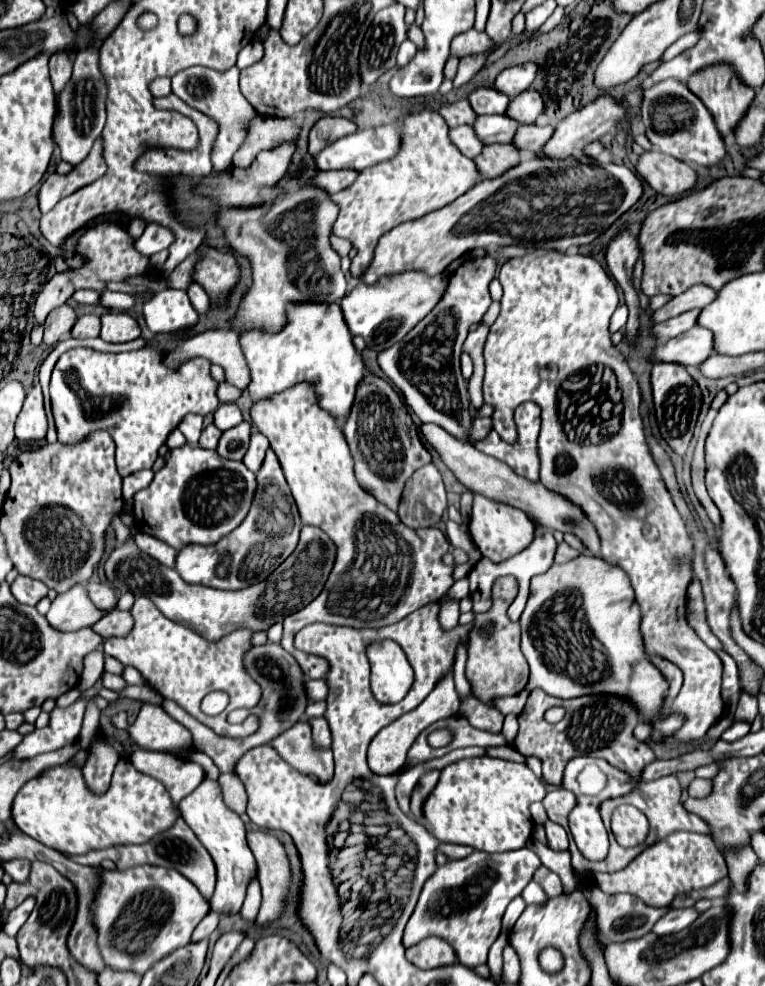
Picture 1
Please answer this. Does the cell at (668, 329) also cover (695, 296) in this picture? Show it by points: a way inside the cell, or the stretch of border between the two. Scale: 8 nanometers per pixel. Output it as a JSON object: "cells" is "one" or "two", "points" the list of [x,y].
{"cells":"two","points":[[654,324],[663,323],[672,317],[676,317],[676,315],[681,315],[695,308],[701,310]]}

